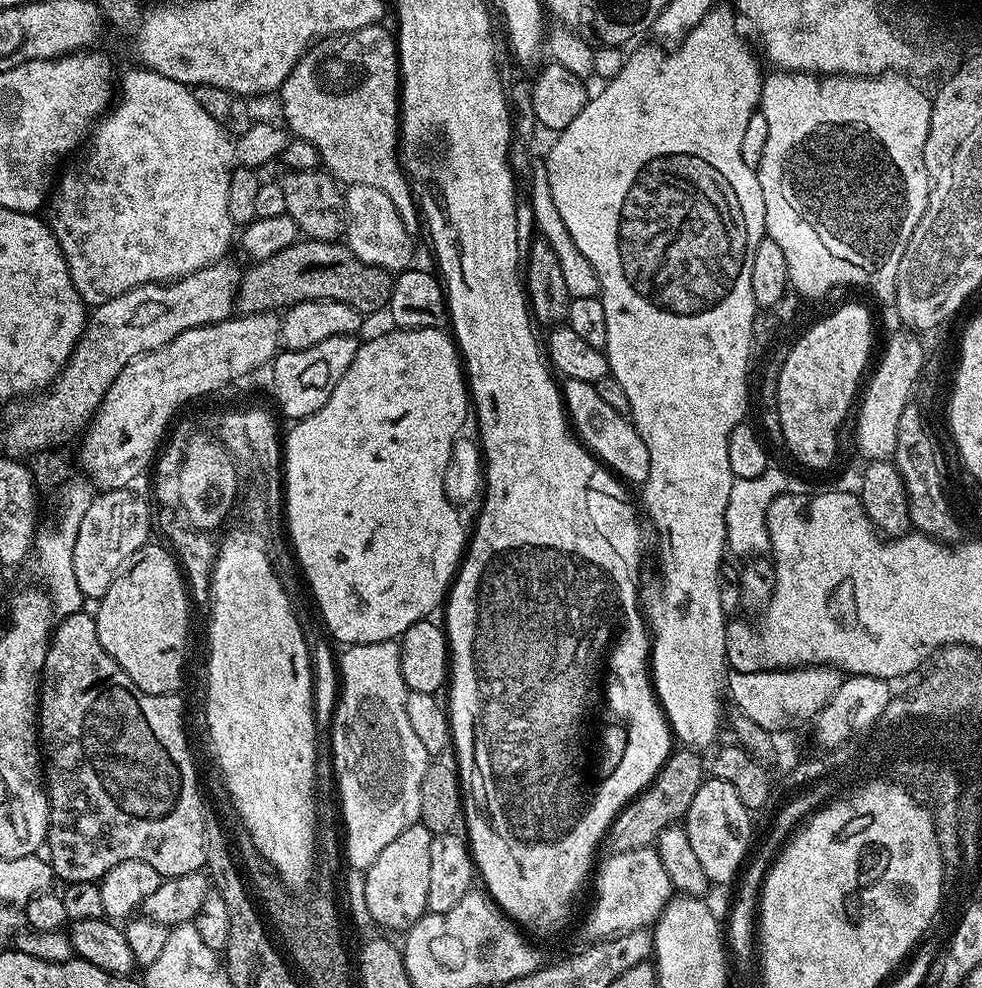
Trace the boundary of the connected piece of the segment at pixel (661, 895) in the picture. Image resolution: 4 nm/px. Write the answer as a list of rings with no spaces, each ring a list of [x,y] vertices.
[[[655,847],[626,850],[626,854],[613,852],[603,858],[604,865],[601,868],[599,865],[594,872],[596,897],[584,920],[584,932],[589,936],[587,939],[595,942],[630,930],[651,929],[674,895],[672,879],[666,872],[666,866],[662,866],[662,858]]]

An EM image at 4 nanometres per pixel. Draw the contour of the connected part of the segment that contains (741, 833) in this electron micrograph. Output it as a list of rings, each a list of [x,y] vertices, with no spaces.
[[[706,778],[698,786],[698,794],[694,794],[694,802],[690,802],[690,810],[684,815],[682,827],[686,838],[690,838],[690,847],[702,865],[706,878],[713,885],[730,883],[736,871],[738,876],[742,865],[749,859],[752,816],[749,808],[742,806],[742,798],[738,798],[734,786],[715,778]]]

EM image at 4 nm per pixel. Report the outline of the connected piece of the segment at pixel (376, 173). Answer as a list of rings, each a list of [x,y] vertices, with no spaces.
[[[371,24],[353,32],[342,32],[331,38],[315,41],[296,63],[291,74],[284,79],[284,85],[278,90],[278,97],[280,96],[280,108],[284,111],[283,123],[287,131],[293,137],[305,139],[317,148],[323,171],[333,181],[344,186],[361,184],[374,186],[374,190],[382,190],[382,194],[386,194],[386,198],[394,202],[394,210],[398,210],[406,230],[416,234],[422,228],[418,201],[398,155],[398,117],[402,112],[398,97],[401,92],[397,37],[393,33],[391,36],[384,26]]]

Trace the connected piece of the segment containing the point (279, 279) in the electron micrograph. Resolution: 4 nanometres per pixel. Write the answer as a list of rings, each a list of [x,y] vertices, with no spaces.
[[[297,239],[296,243],[278,250],[265,260],[255,261],[252,269],[240,277],[236,291],[235,311],[241,316],[256,312],[287,310],[293,304],[307,300],[333,300],[346,302],[361,314],[383,313],[392,293],[393,273],[387,268],[375,268],[362,262],[350,251],[347,243],[331,240]]]

